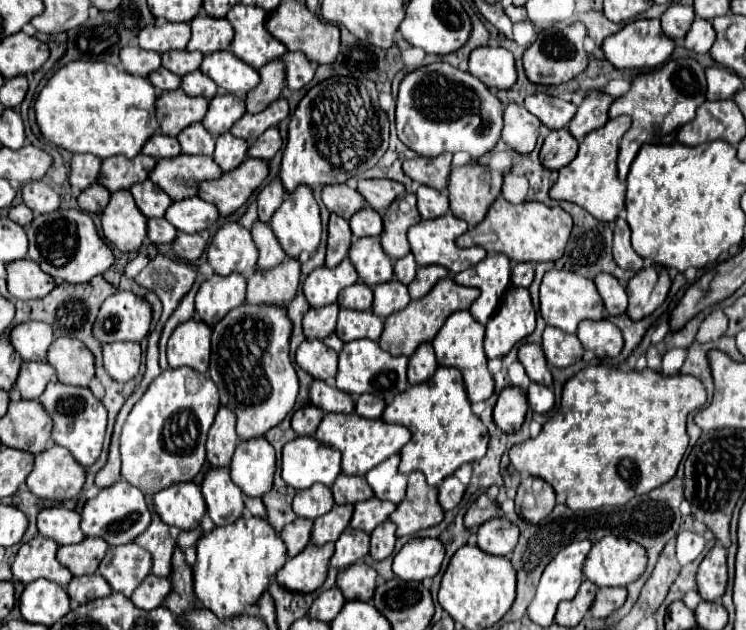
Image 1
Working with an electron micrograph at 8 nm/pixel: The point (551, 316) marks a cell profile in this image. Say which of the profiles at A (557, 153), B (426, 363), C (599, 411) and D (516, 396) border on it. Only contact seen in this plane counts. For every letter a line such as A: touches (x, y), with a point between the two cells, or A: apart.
A: apart
B: apart
C: apart
D: apart

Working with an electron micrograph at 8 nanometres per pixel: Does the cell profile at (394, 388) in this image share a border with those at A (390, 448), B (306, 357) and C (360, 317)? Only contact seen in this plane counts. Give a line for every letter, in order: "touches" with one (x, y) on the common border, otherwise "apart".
A: apart
B: touches (337, 368)
C: touches (362, 338)

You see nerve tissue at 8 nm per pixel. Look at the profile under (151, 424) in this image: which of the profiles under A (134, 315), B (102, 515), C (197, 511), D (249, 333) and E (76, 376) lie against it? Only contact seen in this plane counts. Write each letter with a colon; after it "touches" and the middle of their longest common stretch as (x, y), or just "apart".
A: apart
B: touches (138, 490)
C: touches (166, 488)
D: touches (215, 387)
E: apart

